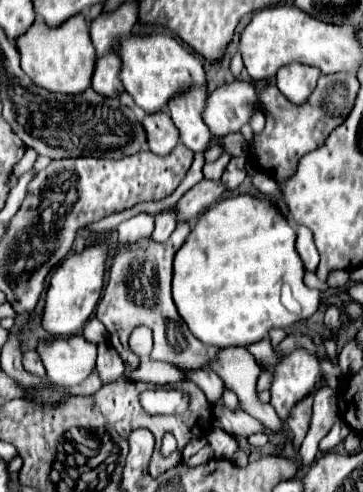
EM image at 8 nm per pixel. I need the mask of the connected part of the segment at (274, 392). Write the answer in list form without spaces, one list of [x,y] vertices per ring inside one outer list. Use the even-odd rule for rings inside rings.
[[[305,351],[289,353],[275,367],[275,379],[271,385],[271,405],[275,407],[283,423],[287,421],[293,405],[311,395],[319,377],[319,361]]]

